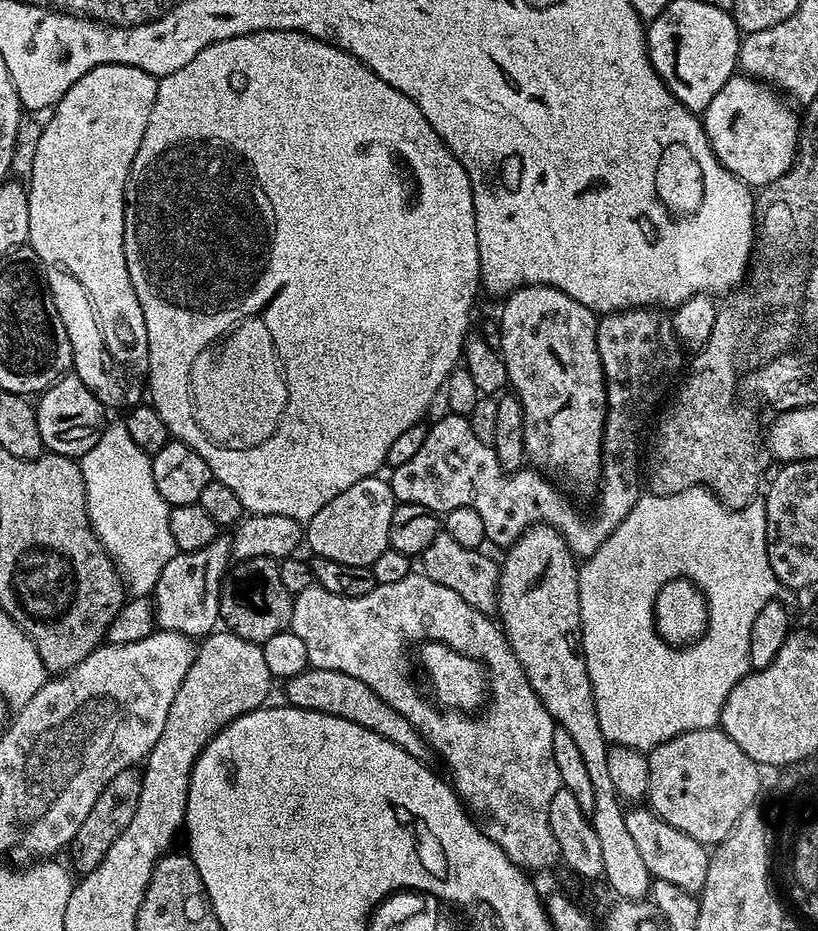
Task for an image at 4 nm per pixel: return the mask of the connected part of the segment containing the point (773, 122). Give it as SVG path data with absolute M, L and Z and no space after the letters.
M733 74L702 113L704 132L721 166L756 190L782 178L796 160L801 117L783 102L769 85L747 74Z

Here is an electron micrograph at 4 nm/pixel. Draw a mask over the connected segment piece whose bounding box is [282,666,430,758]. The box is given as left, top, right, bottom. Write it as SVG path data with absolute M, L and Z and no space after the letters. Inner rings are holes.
M311 666L304 671L294 674L288 680L283 681L284 696L289 705L302 710L314 710L322 714L330 714L338 718L346 718L346 722L354 722L406 750L406 754L417 758L424 758L429 755L430 749L421 736L419 730L394 706L387 704L366 682L358 682L358 678L350 678L350 674L342 674L338 670L322 670ZM427 754L427 755L426 755Z

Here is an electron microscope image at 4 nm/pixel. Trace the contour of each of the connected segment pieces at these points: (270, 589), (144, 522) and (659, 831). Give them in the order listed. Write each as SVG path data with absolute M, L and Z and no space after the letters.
M270 558L242 560L225 575L220 585L220 618L227 631L262 646L266 638L274 638L274 634L285 631L291 625L293 599L293 593L282 586L277 561Z
M109 423L98 442L86 455L79 457L78 463L84 479L88 520L92 523L93 532L100 539L100 545L112 557L121 577L130 585L131 595L148 596L156 587L158 574L162 574L162 566L166 566L166 562L170 562L170 558L174 558L178 551L174 534L170 534L170 506L164 501L162 494L158 494L158 486L154 486L149 453L140 449L134 438L130 438L127 423Z
M629 807L625 811L624 817L626 818L626 834L630 834L630 838L634 838L635 844L642 854L642 862L646 862L646 870L652 877L662 882L674 882L674 886L678 886L684 892L698 894L702 890L702 886L706 882L706 870L710 855L709 849L705 845L699 844L694 838L690 838L690 834L682 834L682 830L674 830L674 826L670 826L670 822L657 816L651 807Z

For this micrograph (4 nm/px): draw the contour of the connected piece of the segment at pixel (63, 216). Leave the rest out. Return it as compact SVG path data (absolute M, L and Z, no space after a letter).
M99 64L94 70L82 74L70 90L51 109L48 122L43 125L38 150L30 157L32 164L32 184L27 185L28 205L30 206L30 230L28 244L38 254L44 275L48 281L48 289L52 291L54 302L58 306L58 314L62 318L62 326L66 326L66 334L72 347L72 368L74 375L97 396L101 404L112 408L131 410L145 399L148 382L148 339L146 338L146 318L142 318L142 306L138 302L138 294L130 282L130 270L126 270L126 254L124 253L124 188L128 184L130 166L134 162L134 154L138 154L138 146L142 142L142 134L146 134L146 122L150 118L150 110L156 97L157 77L146 70L135 68L129 64Z

